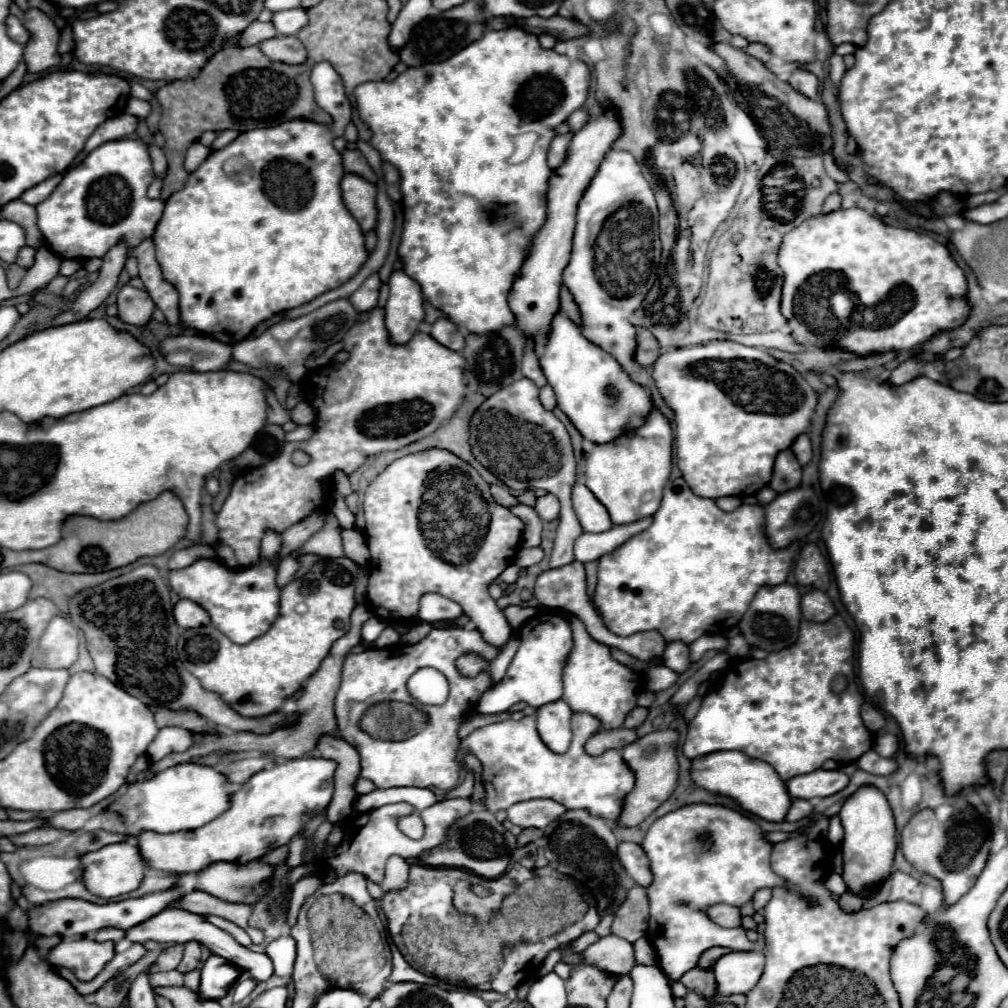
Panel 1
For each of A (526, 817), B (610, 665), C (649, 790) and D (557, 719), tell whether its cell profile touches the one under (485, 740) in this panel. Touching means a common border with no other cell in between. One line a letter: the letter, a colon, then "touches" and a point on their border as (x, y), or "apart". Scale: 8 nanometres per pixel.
A: touches (538, 798)
B: touches (592, 715)
C: touches (633, 783)
D: touches (546, 744)

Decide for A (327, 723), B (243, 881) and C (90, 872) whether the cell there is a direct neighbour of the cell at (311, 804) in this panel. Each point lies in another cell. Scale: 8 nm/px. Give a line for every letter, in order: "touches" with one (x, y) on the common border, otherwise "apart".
A: touches (297, 757)
B: touches (229, 862)
C: touches (139, 853)

